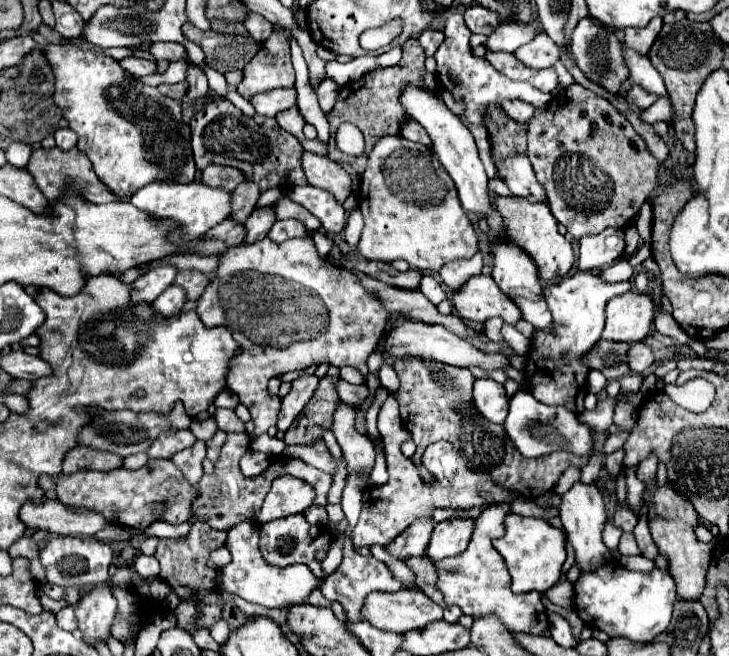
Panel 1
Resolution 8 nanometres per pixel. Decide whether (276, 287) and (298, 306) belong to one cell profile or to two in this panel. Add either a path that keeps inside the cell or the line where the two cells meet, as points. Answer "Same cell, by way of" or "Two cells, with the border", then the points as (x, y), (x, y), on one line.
Same cell, by way of (292, 292)

